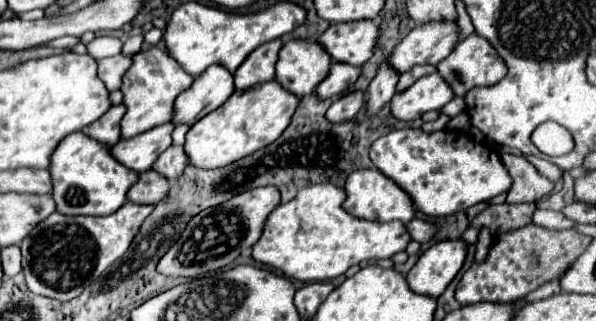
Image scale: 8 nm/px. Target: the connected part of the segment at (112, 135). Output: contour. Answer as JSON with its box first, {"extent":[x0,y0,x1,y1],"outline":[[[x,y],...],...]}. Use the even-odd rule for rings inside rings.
{"extent":[82,106,124,144],"outline":[[[112,106],[100,120],[96,120],[90,128],[82,130],[84,134],[104,142],[104,144],[116,144],[120,140],[120,118],[124,116],[124,106]]]}

